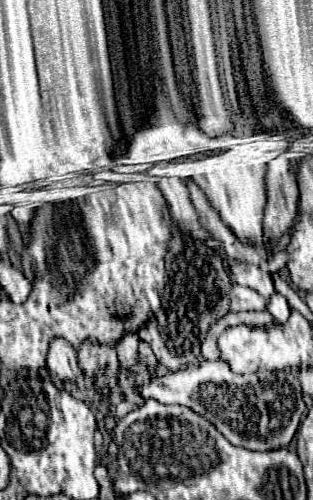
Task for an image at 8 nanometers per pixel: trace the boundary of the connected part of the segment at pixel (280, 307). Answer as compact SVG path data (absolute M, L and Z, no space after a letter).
M273 294L273 296L269 298L267 310L269 310L279 322L287 322L287 320L289 320L289 314L291 314L291 308L289 308L287 298L281 296L281 294Z

